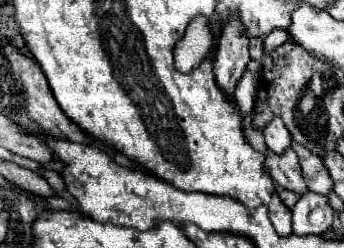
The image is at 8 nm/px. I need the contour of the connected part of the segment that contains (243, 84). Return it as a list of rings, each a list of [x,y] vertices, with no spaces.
[[[245,69],[241,79],[237,81],[237,87],[235,87],[235,93],[233,93],[239,107],[241,107],[241,117],[245,117],[249,111],[253,111],[255,93],[257,93],[257,79],[249,73],[249,69]]]

